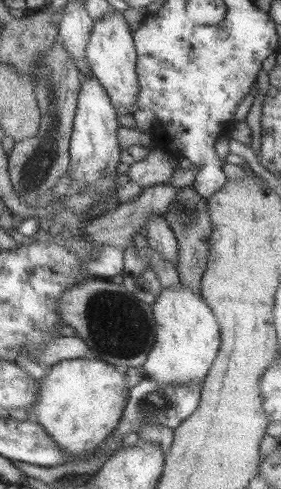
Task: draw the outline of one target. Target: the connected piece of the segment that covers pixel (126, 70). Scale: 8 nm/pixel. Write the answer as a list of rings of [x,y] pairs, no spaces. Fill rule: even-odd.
[[[114,10],[110,17],[93,23],[90,39],[86,46],[86,59],[90,66],[90,72],[99,80],[102,88],[110,97],[112,107],[116,109],[117,114],[134,114],[130,111],[137,102],[141,89],[137,73],[137,52],[133,31],[124,19],[122,12]]]

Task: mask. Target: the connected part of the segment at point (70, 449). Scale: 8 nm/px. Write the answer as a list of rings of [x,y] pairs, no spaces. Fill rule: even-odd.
[[[96,357],[61,360],[47,368],[37,393],[37,404],[30,410],[31,419],[45,428],[70,456],[70,462],[85,460],[99,444],[106,442],[122,420],[129,397],[125,373]]]

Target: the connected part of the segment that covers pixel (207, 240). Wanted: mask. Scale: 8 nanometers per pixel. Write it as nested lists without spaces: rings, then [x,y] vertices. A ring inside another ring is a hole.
[[[186,187],[178,193],[177,202],[168,209],[164,217],[168,221],[169,227],[174,231],[179,244],[177,270],[181,284],[193,288],[196,294],[201,294],[202,277],[209,261],[208,251],[210,251],[213,231],[209,202],[200,196],[194,187]]]

